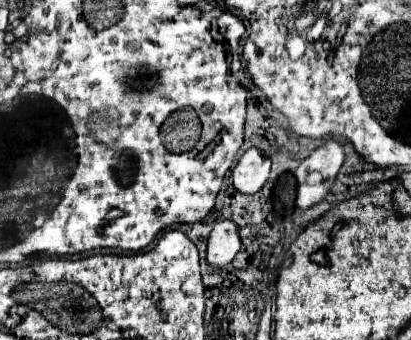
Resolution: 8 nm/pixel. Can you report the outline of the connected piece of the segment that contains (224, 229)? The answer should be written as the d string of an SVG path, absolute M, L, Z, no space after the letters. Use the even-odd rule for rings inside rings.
M220 219L208 237L208 263L224 269L236 257L240 247L242 243L238 237L238 227L232 221Z

